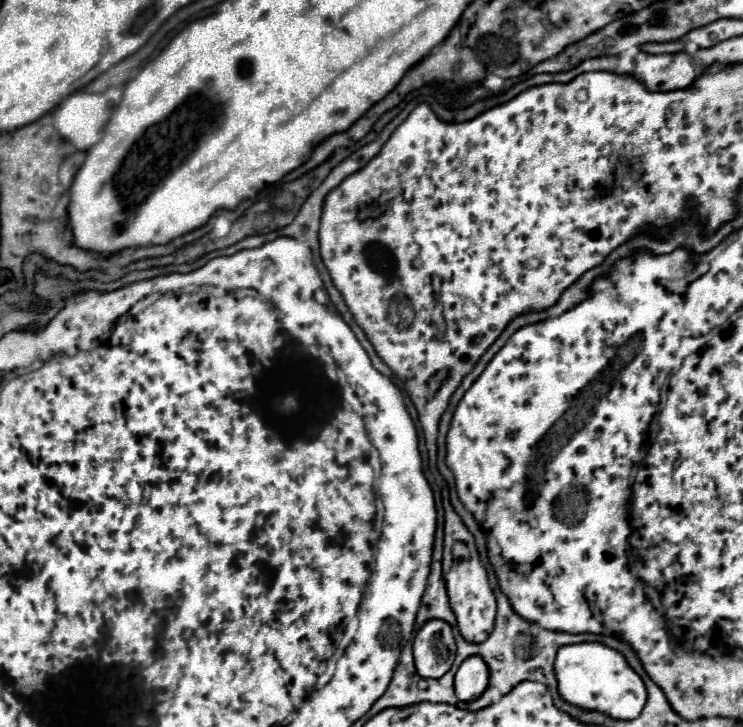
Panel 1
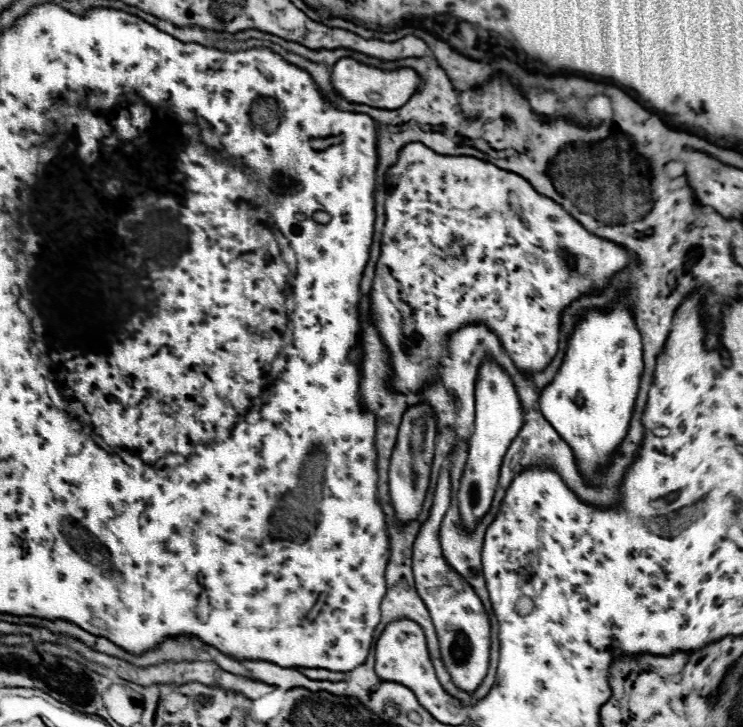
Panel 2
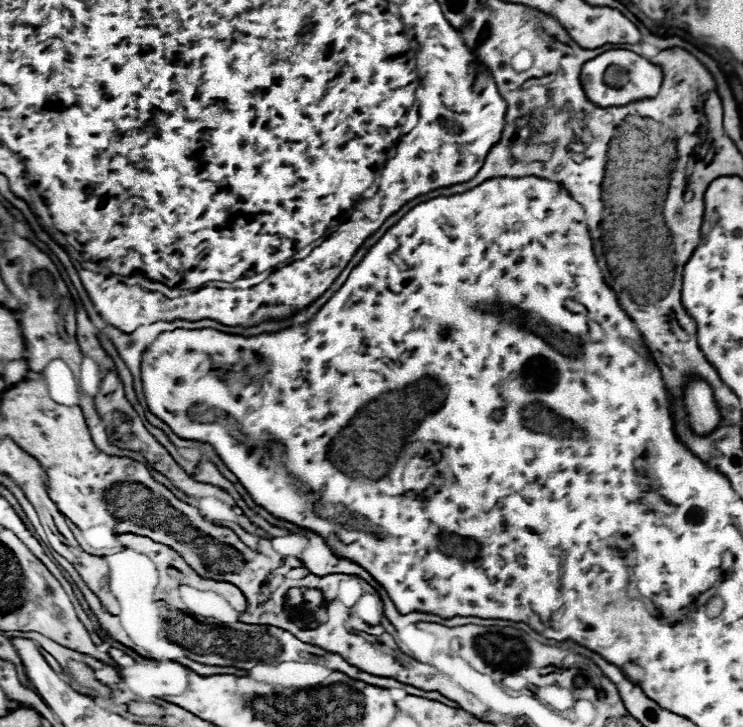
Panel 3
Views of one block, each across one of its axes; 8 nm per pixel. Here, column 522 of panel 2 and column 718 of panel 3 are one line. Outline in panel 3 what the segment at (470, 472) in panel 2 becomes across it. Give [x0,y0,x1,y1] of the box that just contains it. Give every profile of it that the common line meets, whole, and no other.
[684,380,720,434]

